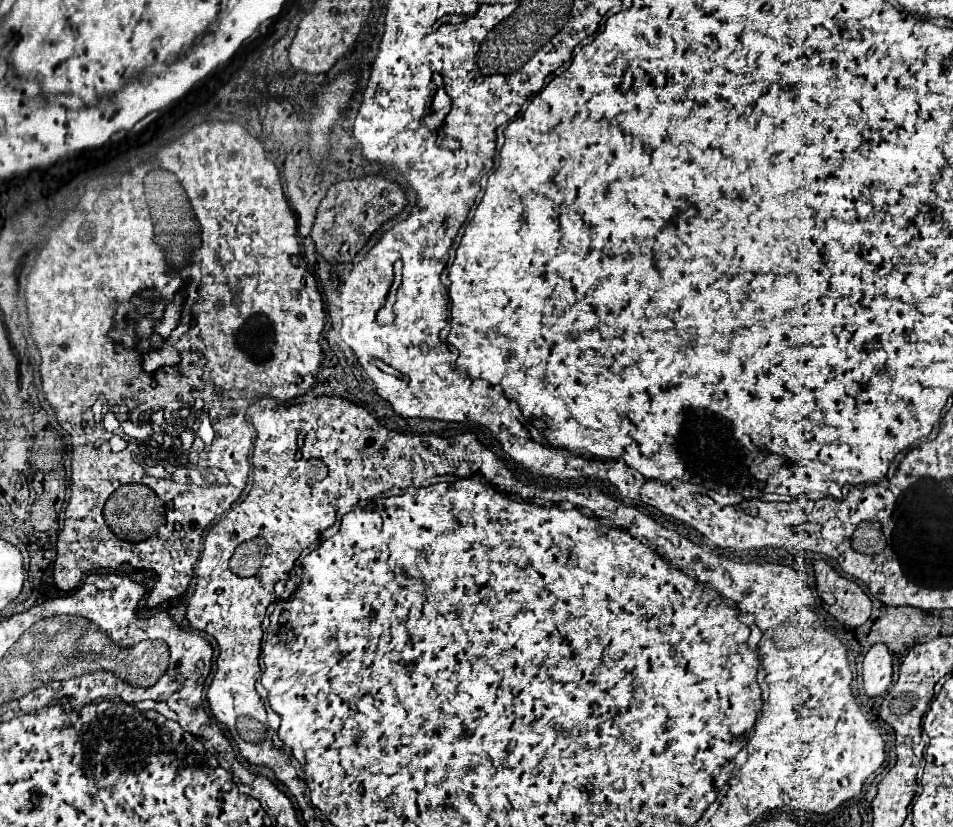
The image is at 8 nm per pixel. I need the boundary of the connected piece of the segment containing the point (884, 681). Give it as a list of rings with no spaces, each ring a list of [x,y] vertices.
[[[875,644],[863,660],[863,684],[867,696],[881,696],[891,684],[891,656],[885,644]]]

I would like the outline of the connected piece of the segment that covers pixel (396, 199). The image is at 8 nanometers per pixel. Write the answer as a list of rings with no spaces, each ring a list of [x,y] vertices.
[[[367,176],[367,178],[355,178],[353,182],[335,182],[329,188],[327,196],[321,200],[313,222],[311,238],[315,242],[317,254],[331,264],[351,262],[355,254],[371,238],[371,234],[385,220],[399,214],[403,206],[405,206],[405,192],[387,178]]]

